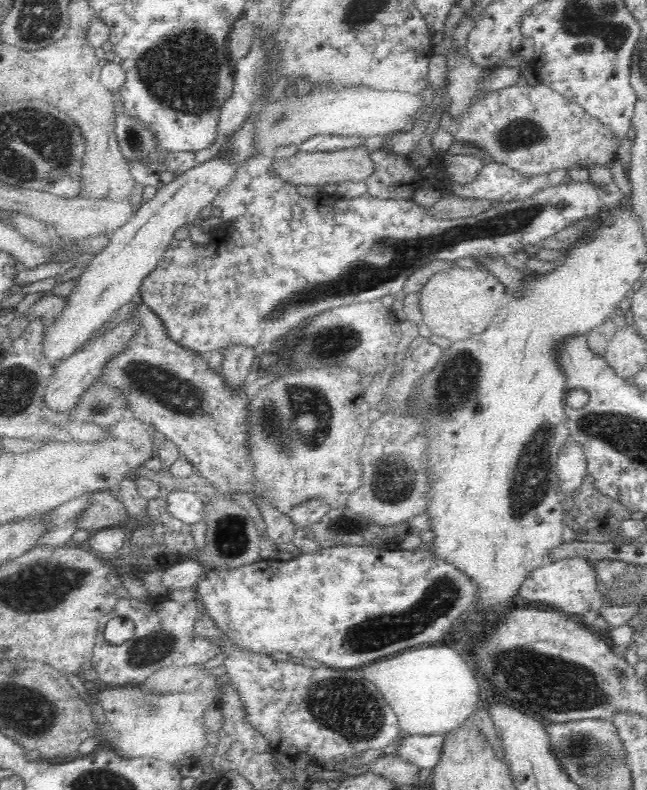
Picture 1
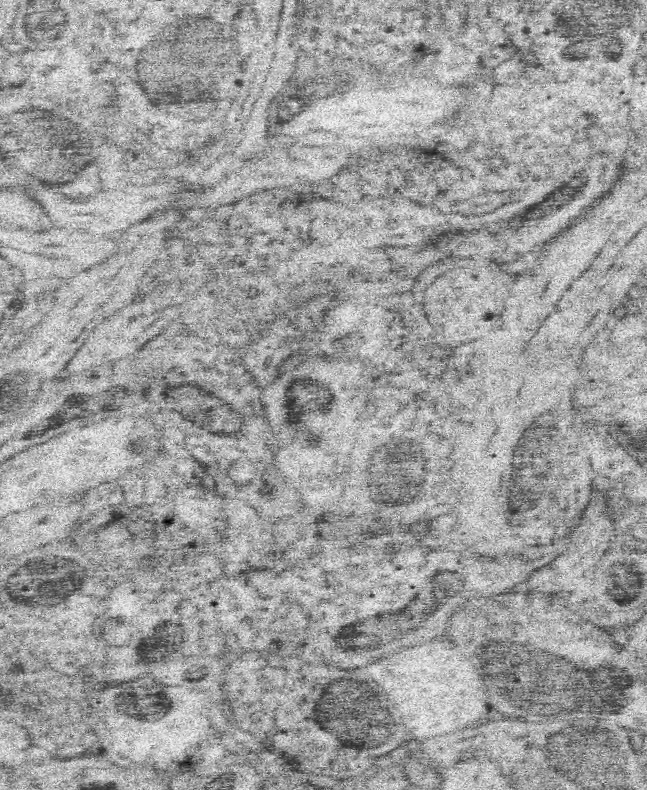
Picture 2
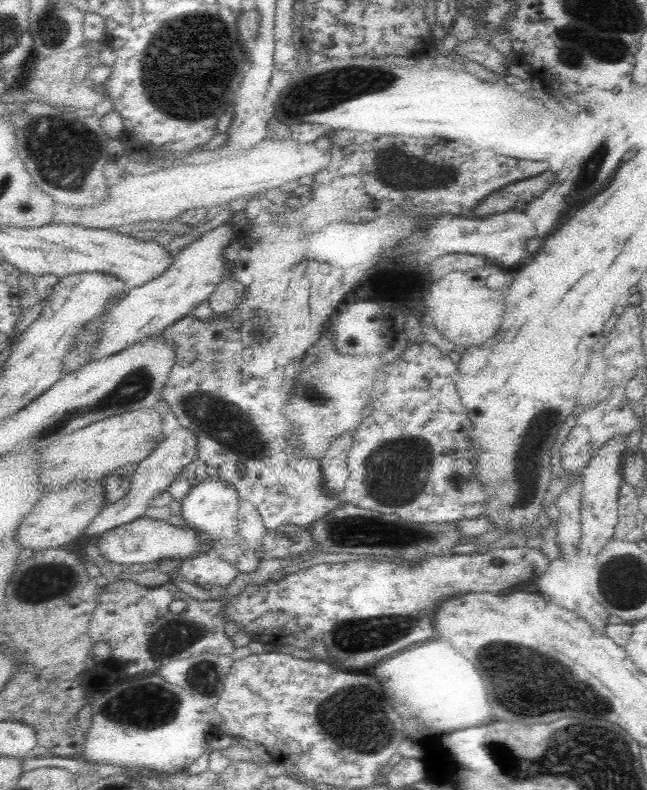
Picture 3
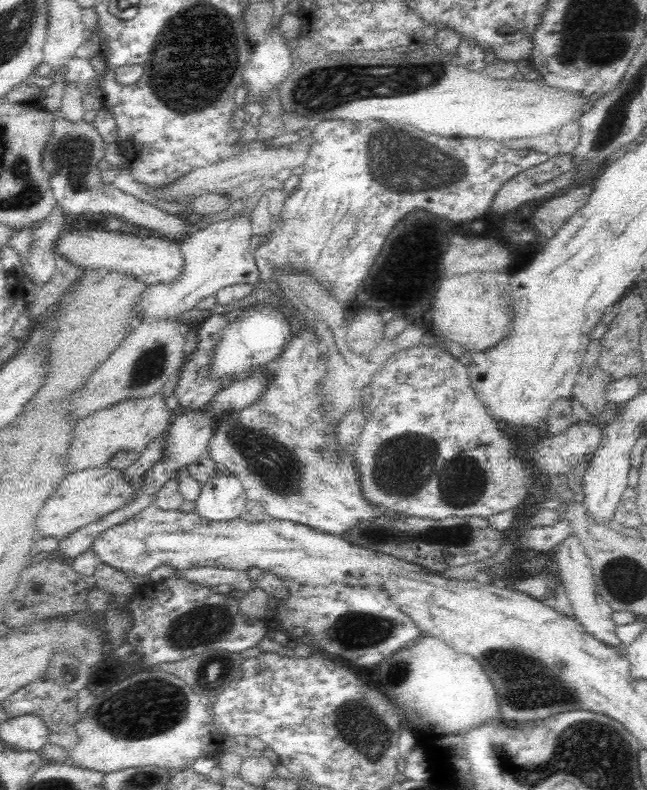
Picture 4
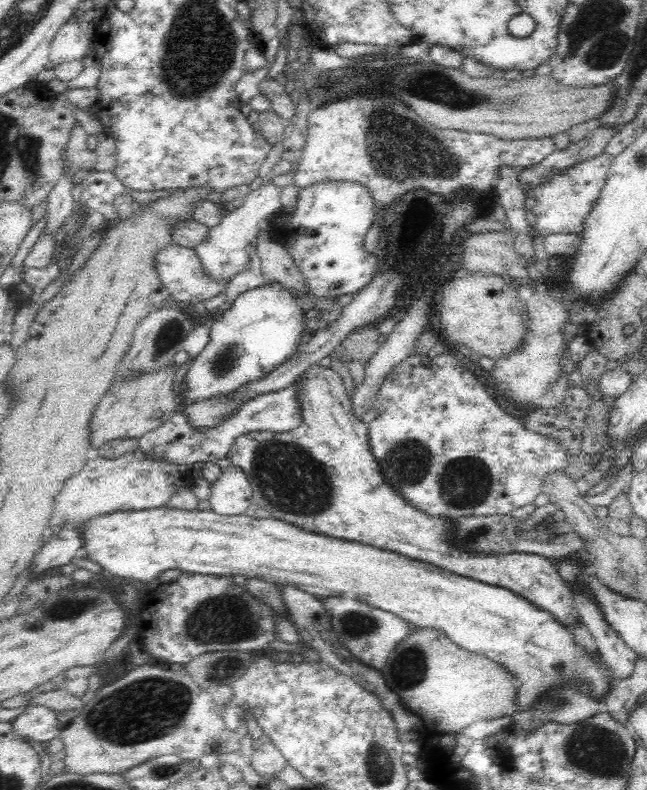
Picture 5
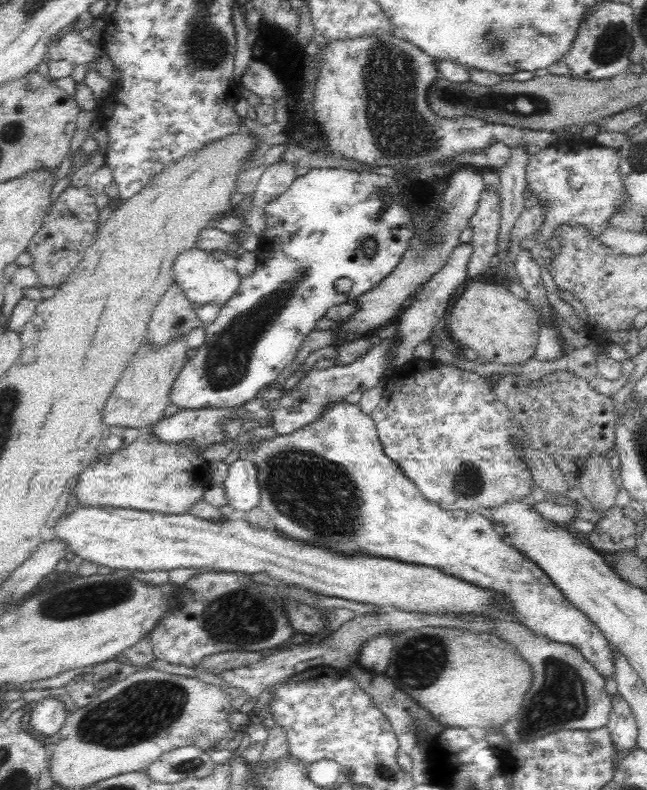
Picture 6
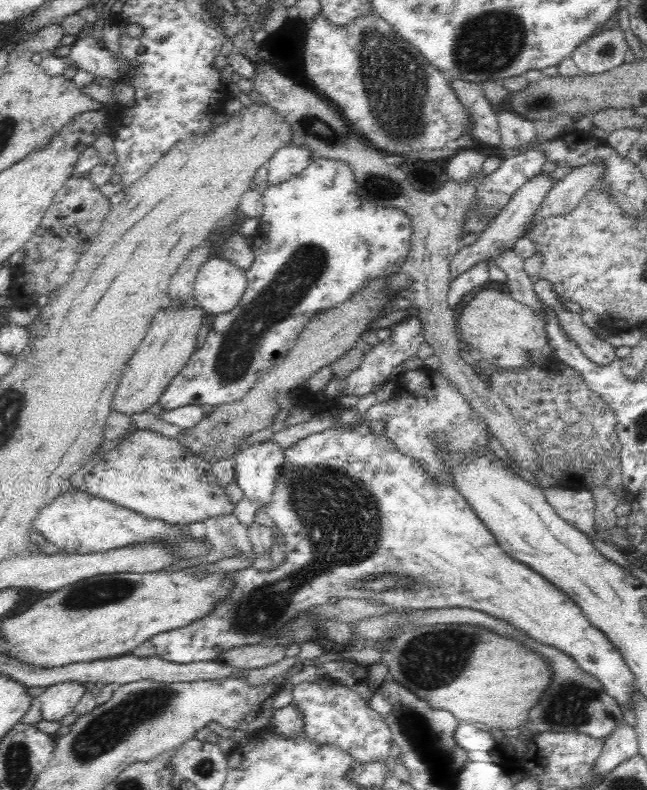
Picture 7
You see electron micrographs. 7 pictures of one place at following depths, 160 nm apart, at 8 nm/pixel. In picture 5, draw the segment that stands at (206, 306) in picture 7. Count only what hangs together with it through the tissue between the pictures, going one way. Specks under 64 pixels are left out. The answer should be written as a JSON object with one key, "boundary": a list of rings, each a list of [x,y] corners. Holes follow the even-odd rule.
{"boundary":[[[180,245],[166,246],[164,250],[156,250],[154,257],[153,268],[156,268],[156,272],[158,272],[160,284],[164,285],[170,294],[174,294],[174,299],[178,302],[196,304],[202,300],[208,300],[208,298],[216,296],[218,292],[223,292],[224,286],[226,286],[226,281],[216,281],[204,273],[201,261],[192,248]]]}

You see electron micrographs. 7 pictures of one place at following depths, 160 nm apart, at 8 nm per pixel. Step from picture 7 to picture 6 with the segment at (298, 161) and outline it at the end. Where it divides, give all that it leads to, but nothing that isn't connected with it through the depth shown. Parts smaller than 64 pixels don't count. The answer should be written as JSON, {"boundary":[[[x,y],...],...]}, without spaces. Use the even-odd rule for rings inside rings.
{"boundary":[[[276,161],[270,167],[266,167],[253,192],[253,198],[249,204],[256,209],[264,209],[268,203],[276,200],[284,194],[294,182],[293,165]]]}

